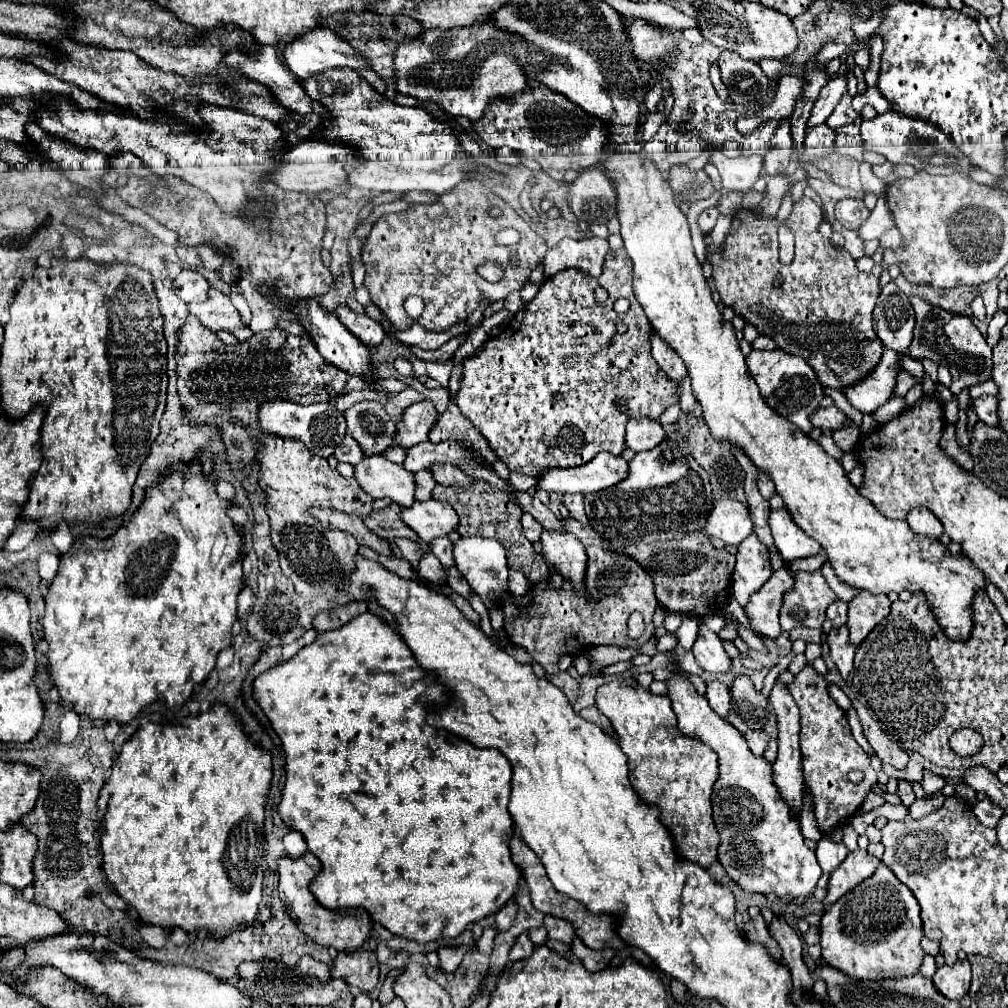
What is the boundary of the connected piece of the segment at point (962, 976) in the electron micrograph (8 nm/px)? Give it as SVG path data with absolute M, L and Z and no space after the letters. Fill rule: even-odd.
M958 960L952 966L942 966L936 970L932 976L932 982L936 990L946 996L948 1000L962 1000L962 996L970 988L970 962L968 960Z

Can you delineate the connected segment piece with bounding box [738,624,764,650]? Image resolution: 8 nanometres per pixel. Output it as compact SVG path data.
M738 624L738 636L740 636L750 648L754 648L754 650L764 650L764 642L762 642L762 638L756 636L750 628L744 628L742 624Z

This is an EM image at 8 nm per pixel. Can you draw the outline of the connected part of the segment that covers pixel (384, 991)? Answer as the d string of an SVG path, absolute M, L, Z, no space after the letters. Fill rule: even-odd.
M392 970L392 972L386 976L386 980L384 980L382 988L380 988L380 994L378 994L378 1002L380 1002L380 1004L388 1004L388 1002L394 998L394 992L390 990L390 982L394 980L394 974L398 974L398 970Z

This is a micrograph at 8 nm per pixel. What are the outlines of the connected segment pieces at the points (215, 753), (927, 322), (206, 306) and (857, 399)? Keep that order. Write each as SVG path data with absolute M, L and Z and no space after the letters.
M212 706L210 712L198 716L186 716L180 726L162 724L160 716L146 716L140 724L140 730L122 746L122 752L112 766L112 776L100 790L98 798L98 820L102 828L100 836L100 852L102 852L102 868L106 872L106 880L114 886L116 894L128 904L128 908L136 910L138 918L146 924L160 926L164 930L174 930L176 926L184 932L200 932L208 930L210 938L222 940L234 930L242 930L250 926L258 914L258 904L262 898L262 858L264 858L264 804L272 782L272 756L254 746L248 736L242 732L242 726L234 720L232 712L224 706Z
M912 298L912 306L916 312L916 326L914 340L908 346L910 358L930 358L938 364L946 364L952 372L950 390L954 396L972 384L992 378L992 348L986 344L984 336L978 332L970 318L962 318L960 314L946 314L946 310L934 310L934 306L926 306L926 302L918 302L918 298Z
M210 288L208 298L198 304L188 304L190 316L198 318L202 326L206 326L210 332L218 334L222 330L232 332L240 342L246 342L254 332L246 328L240 320L238 310L232 306L230 296Z
M886 348L880 362L866 378L862 378L852 386L842 388L840 392L856 410L866 414L876 412L894 394L894 382L896 382L898 370L900 370L898 354Z

